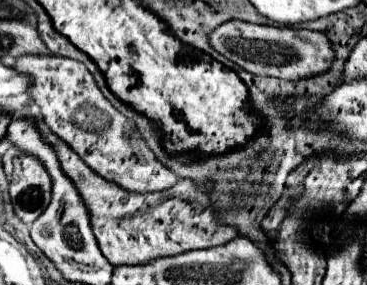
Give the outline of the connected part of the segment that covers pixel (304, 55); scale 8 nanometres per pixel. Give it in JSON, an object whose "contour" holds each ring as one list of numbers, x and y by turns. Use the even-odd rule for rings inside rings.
{"contour":[[233,19,219,25,209,35,209,41,215,51,219,51,235,65,259,77,279,77,287,81,309,79,329,71,335,61,335,51,327,35,309,29,297,31,291,27,267,27]]}

